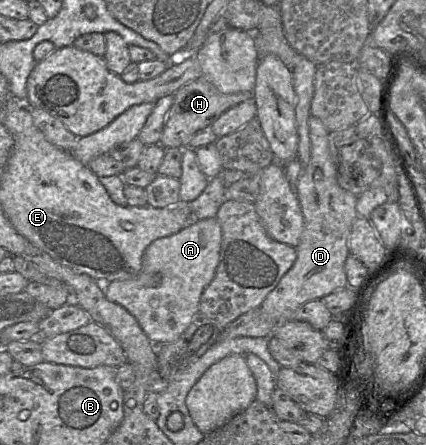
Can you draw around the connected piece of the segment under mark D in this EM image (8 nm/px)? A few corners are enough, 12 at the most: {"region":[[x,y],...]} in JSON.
{"region":[[308,120],[293,266],[260,308],[279,325],[348,285],[357,196],[337,182],[329,130]]}

